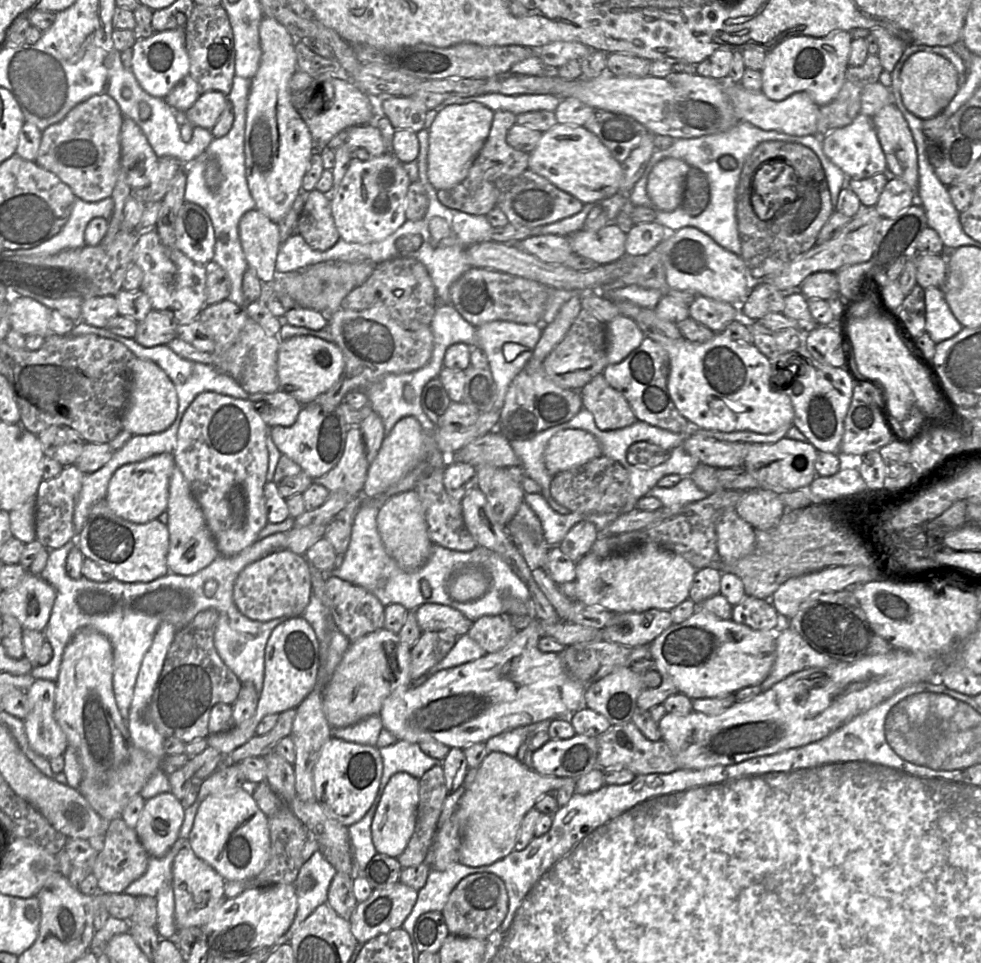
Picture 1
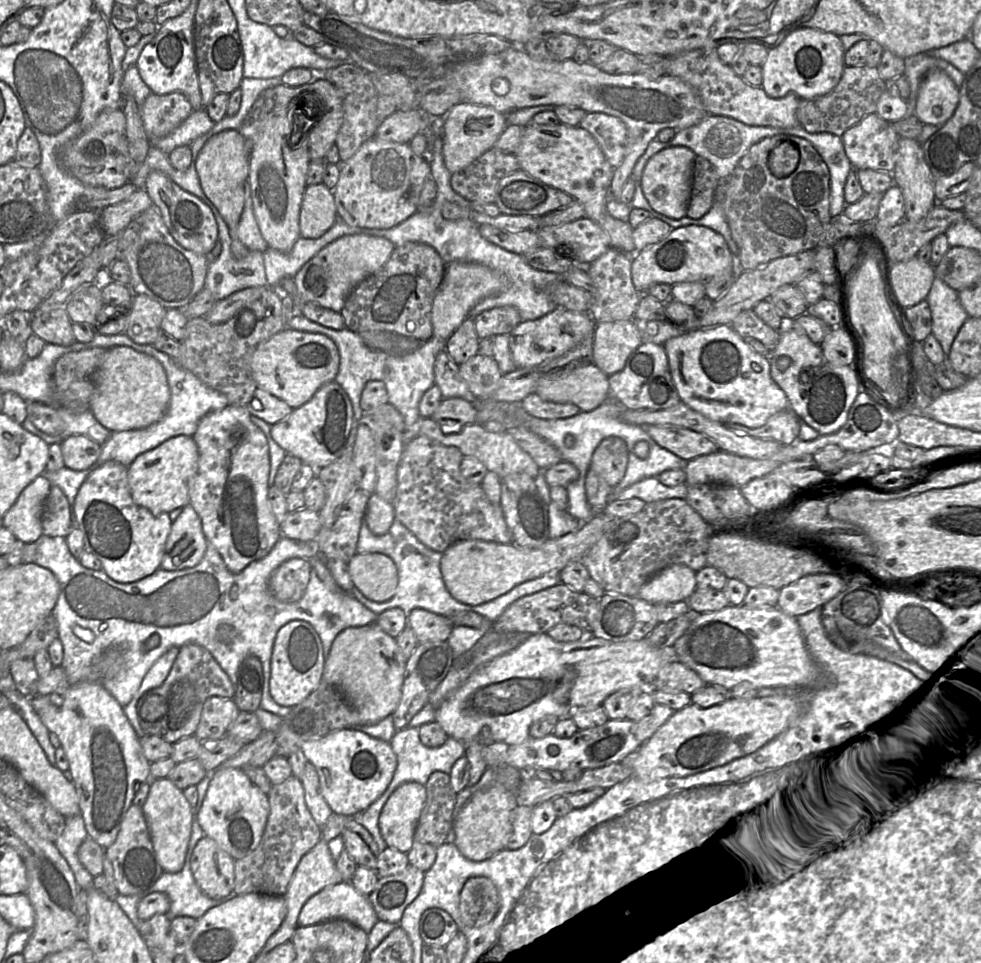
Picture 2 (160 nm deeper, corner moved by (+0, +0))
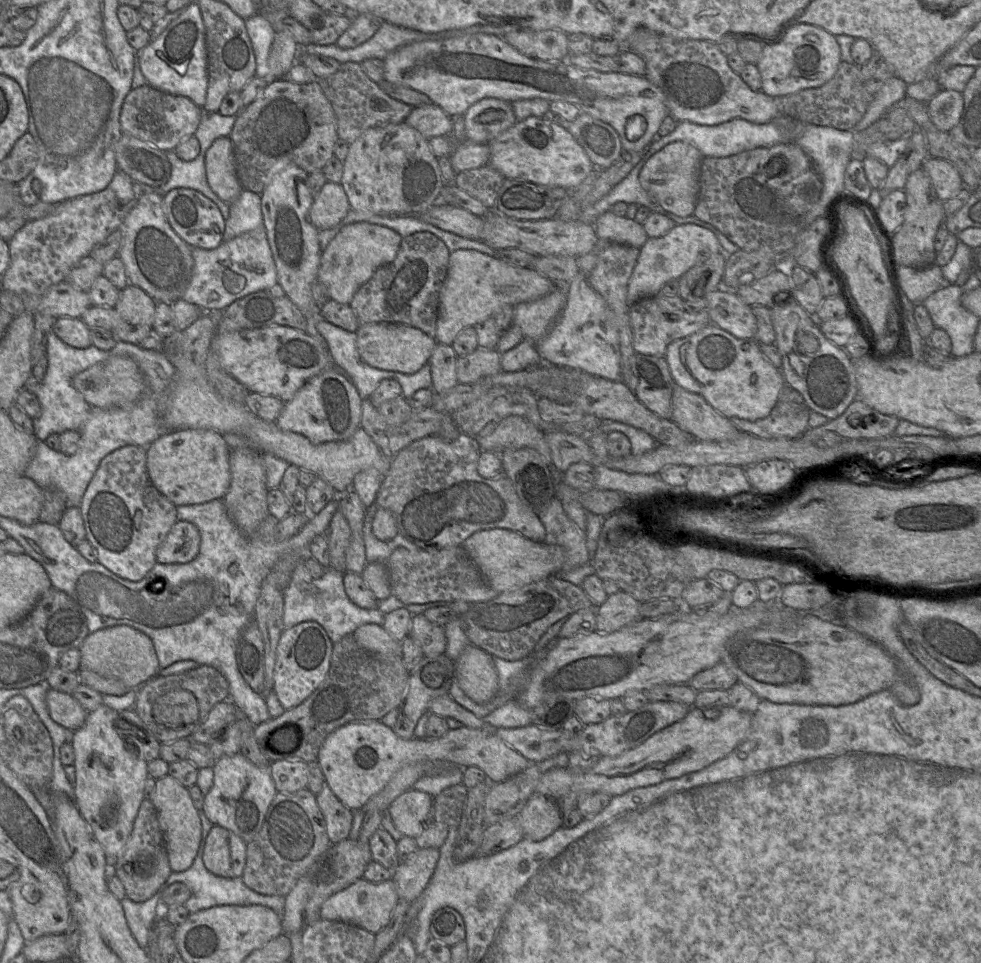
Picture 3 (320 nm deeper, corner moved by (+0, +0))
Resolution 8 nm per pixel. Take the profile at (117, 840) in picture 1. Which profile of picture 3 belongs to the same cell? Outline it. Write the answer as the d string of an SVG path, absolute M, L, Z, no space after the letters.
M142 800L131 834L120 852L120 856L114 861L114 867L115 876L123 883L126 896L134 902L144 902L154 896L173 872L169 864L157 812L150 800Z

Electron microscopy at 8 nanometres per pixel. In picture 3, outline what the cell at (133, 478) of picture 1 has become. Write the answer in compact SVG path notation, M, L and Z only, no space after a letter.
M215 430L165 432L146 447L147 472L156 489L177 507L223 499L231 482L230 451L223 434Z

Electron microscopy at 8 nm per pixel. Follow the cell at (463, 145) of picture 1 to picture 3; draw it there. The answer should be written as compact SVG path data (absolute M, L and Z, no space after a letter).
M484 98L464 113L465 140L489 143L518 122L511 103L498 98Z

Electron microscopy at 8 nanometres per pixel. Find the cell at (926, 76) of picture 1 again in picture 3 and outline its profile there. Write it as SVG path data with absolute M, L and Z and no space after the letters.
M941 89L926 106L933 124L941 131L949 132L961 117L964 100L961 92Z

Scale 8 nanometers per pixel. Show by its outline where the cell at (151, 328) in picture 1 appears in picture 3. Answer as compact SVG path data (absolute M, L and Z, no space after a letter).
M132 284L120 290L112 329L117 340L139 345L153 329L156 304L144 290Z

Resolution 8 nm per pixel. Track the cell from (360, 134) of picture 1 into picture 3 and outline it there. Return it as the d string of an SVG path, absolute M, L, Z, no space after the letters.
M432 102L413 107L404 122L427 139L449 136L453 130L453 118Z

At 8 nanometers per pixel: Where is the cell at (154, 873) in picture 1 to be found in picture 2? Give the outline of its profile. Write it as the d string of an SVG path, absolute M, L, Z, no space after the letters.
M197 817L192 819L191 835L186 853L185 864L179 872L163 871L159 879L141 894L154 892L166 893L170 909L166 913L169 920L178 916L201 918L209 909L218 906L222 900L208 897L197 885L190 866L190 858L197 842L204 836Z

